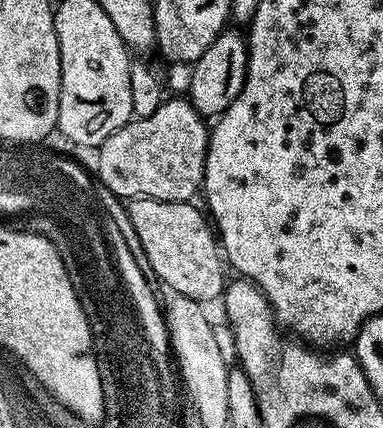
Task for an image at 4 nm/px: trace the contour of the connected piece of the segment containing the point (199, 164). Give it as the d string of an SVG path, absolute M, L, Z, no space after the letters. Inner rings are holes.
M165 99L163 104L150 114L150 118L131 119L122 125L98 149L95 171L98 180L111 195L117 198L143 198L145 200L175 200L188 202L192 195L201 191L204 183L204 167L208 153L209 125L205 117L187 99Z

